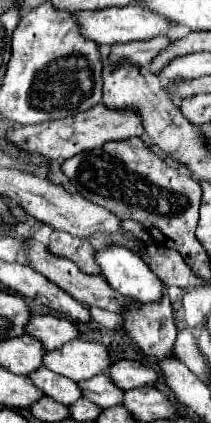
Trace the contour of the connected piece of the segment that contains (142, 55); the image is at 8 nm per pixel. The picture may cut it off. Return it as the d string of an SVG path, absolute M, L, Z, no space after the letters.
M155 38L155 40L145 40L145 42L131 42L131 44L115 44L111 46L109 54L109 64L117 64L121 60L129 60L131 64L139 66L149 66L149 62L163 50L171 38Z

